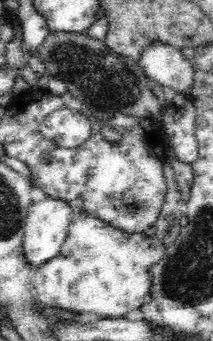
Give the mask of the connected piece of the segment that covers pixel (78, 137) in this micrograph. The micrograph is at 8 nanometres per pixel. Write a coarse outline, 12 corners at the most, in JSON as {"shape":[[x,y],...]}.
{"shape":[[55,112],[40,132],[76,150],[93,133],[89,116]]}

